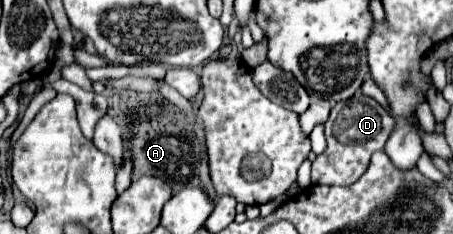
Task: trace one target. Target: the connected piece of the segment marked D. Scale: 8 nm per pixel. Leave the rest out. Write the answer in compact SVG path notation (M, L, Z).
M357 92L349 102L339 102L337 106L333 106L329 120L325 122L327 148L313 160L311 170L313 184L339 184L339 186L353 184L357 178L361 178L365 166L369 166L371 154L383 150L393 130L395 120L389 118L389 114L377 100L365 98L361 92Z

